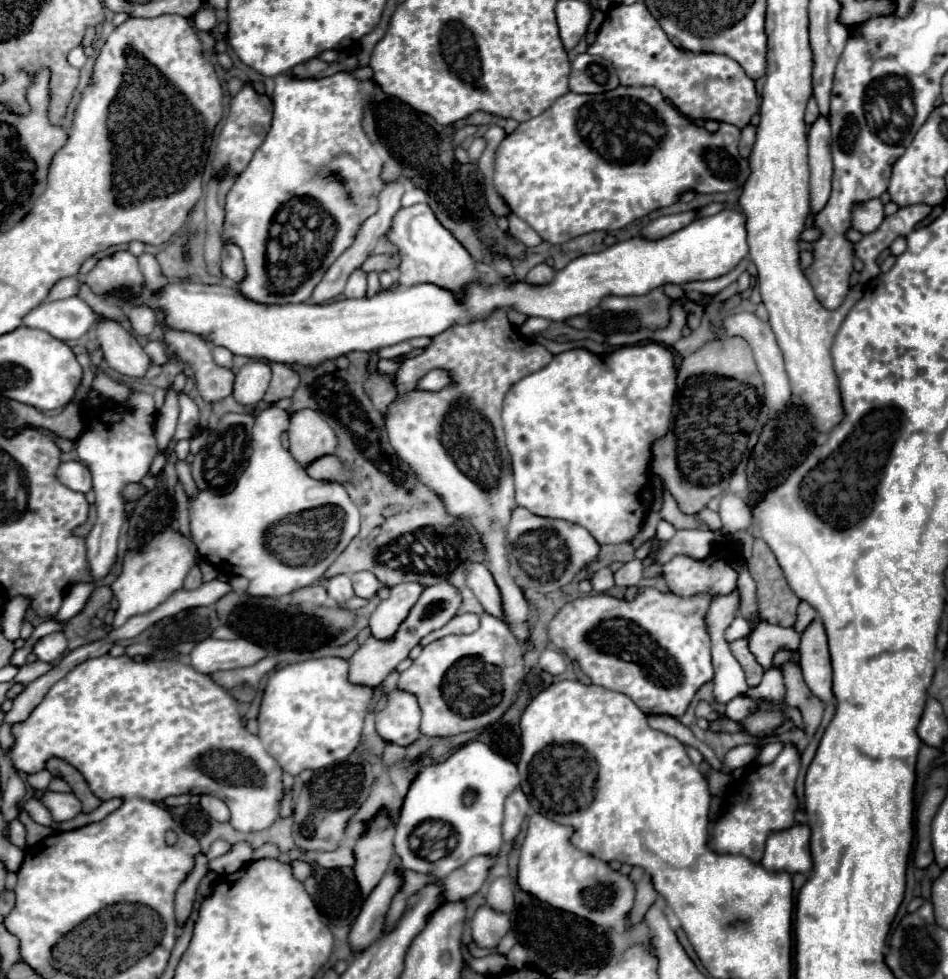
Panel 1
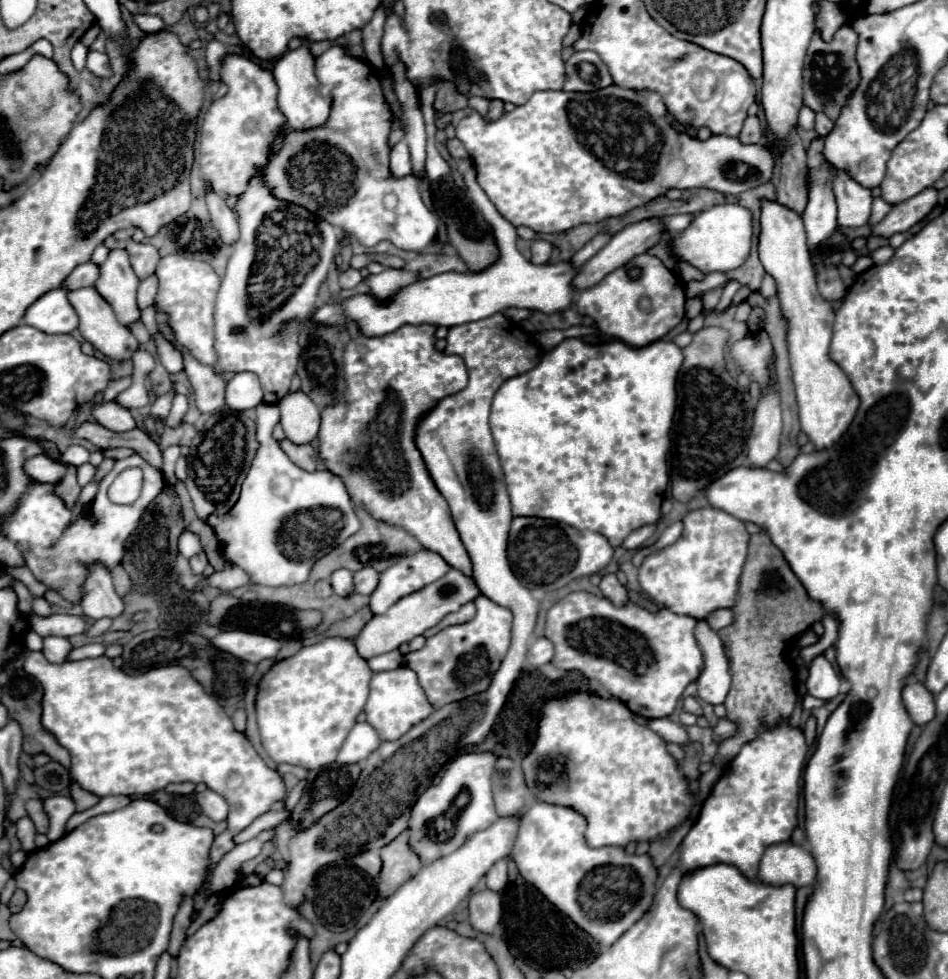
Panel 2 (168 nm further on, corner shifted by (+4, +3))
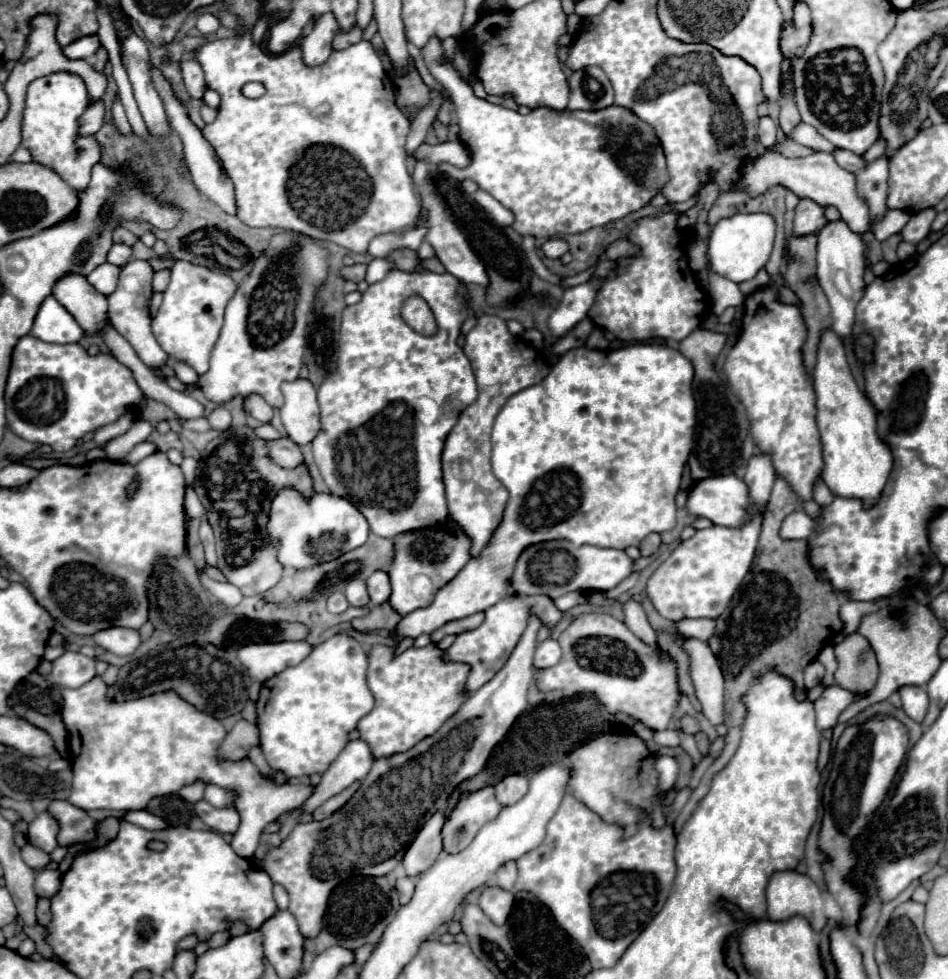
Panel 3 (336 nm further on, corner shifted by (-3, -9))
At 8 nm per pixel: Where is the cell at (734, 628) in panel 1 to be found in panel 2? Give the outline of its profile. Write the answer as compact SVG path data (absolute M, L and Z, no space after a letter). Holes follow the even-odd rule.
M717 609L717 611L709 613L709 615L705 617L705 621L709 623L709 627L711 627L713 631L719 631L719 629L723 629L725 625L729 625L729 621L733 621L733 611L731 611L731 609Z

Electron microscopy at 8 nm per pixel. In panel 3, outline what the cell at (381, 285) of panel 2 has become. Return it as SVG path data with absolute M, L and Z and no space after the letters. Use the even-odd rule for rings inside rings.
M394 269L386 275L384 281L378 281L374 285L370 285L364 293L362 299L356 305L350 305L344 309L342 313L342 327L340 327L340 355L338 355L338 367L334 373L328 375L328 379L322 383L322 387L318 389L318 403L320 403L320 433L316 435L316 439L312 441L312 451L314 451L314 461L320 469L320 475L324 477L330 493L340 495L344 499L348 499L352 505L356 505L356 509L366 517L370 531L378 537L388 537L394 539L400 533L408 533L408 531L416 531L416 529L448 529L450 527L450 513L448 513L448 503L444 497L444 483L442 483L442 469L440 469L440 453L444 447L444 439L450 433L450 429L456 425L458 415L478 397L478 389L476 389L476 379L470 367L470 361L466 359L466 355L462 353L462 349L458 347L458 335L460 335L460 325L464 323L464 319L468 317L468 307L464 301L464 285L450 273L406 273L400 269ZM410 297L420 297L428 303L428 307L434 313L436 325L438 325L438 333L436 335L420 335L416 333L400 315L402 305L406 299Z

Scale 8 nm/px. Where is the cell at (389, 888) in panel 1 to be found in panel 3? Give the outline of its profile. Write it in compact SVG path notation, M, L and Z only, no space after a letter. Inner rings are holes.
M434 813L428 823L420 829L412 845L408 847L402 867L408 877L418 877L426 869L430 869L436 861L436 857L442 853L442 837L440 829L444 823L444 813Z

